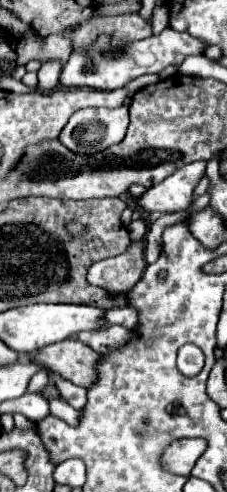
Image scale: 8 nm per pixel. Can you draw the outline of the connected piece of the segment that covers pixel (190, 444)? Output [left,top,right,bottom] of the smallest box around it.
[162,438,206,476]

